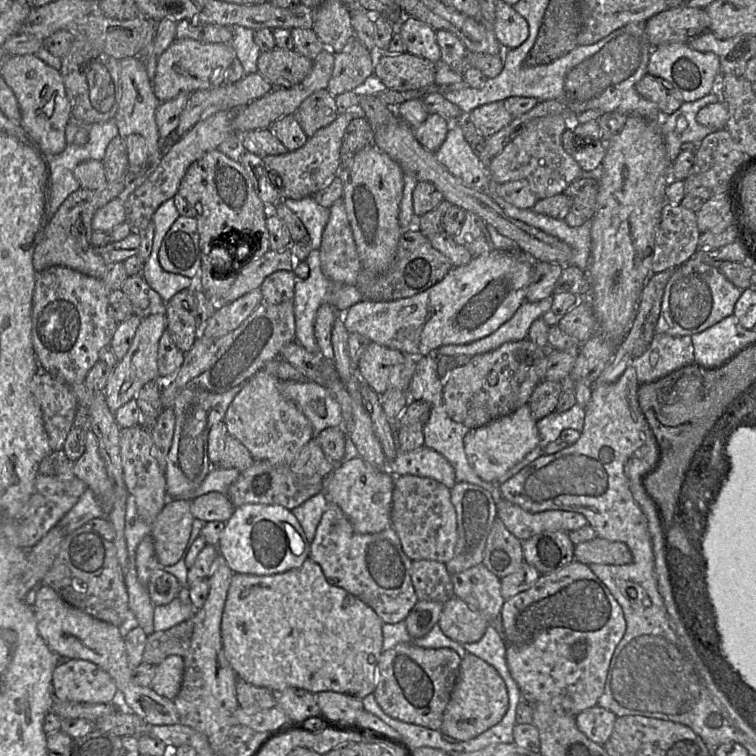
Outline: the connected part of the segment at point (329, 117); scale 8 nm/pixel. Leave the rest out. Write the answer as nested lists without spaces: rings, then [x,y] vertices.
[[[327,89],[311,94],[300,104],[295,113],[308,137],[328,126],[338,115],[335,97]]]

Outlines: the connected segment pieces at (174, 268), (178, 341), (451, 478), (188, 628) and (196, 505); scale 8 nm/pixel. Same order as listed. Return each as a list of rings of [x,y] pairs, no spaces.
[[[180,215],[176,219],[162,240],[158,259],[164,270],[197,279],[201,251],[195,217]]]
[[[193,288],[177,292],[166,302],[167,328],[175,345],[186,353],[199,336],[196,298]]]
[[[396,445],[396,456],[388,462],[388,471],[395,477],[409,474],[432,478],[450,490],[456,483],[455,471],[449,461],[424,445],[412,451],[401,450]]]
[[[193,619],[182,622],[166,631],[155,631],[147,638],[143,663],[157,666],[171,655],[184,658],[189,651],[193,632]]]
[[[211,491],[191,501],[191,512],[196,519],[204,522],[226,523],[232,516],[235,506],[226,493]]]

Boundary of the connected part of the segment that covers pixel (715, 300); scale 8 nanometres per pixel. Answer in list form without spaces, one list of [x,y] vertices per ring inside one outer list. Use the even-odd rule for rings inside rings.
[[[694,256],[677,267],[667,282],[662,298],[656,332],[671,336],[699,334],[731,316],[742,290],[731,283],[718,267],[703,263]]]

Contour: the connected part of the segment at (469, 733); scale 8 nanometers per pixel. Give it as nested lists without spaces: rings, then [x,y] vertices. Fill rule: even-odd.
[[[468,653],[462,659],[457,681],[442,716],[440,731],[457,741],[471,740],[499,723],[509,707],[507,687],[494,667]]]

